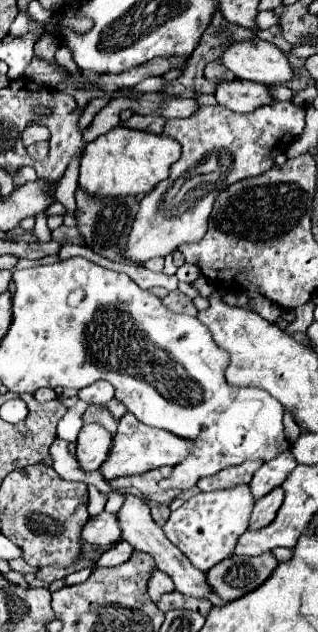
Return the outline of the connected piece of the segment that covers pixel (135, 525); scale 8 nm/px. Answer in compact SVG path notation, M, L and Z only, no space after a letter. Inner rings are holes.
M127 495L125 505L123 505L123 509L121 509L117 515L119 515L121 529L123 529L123 539L125 539L127 543L131 543L137 551L149 553L149 555L157 561L157 567L159 567L161 571L165 571L165 573L173 579L175 591L179 591L179 593L183 593L183 595L189 595L189 597L207 599L207 601L211 601L215 607L225 605L225 601L223 601L219 595L215 595L213 589L209 587L205 573L203 573L203 571L197 571L197 569L189 563L189 559L187 559L181 551L177 551L177 547L173 547L173 543L169 543L169 539L165 537L163 529L151 519L149 505L147 505L141 497Z

